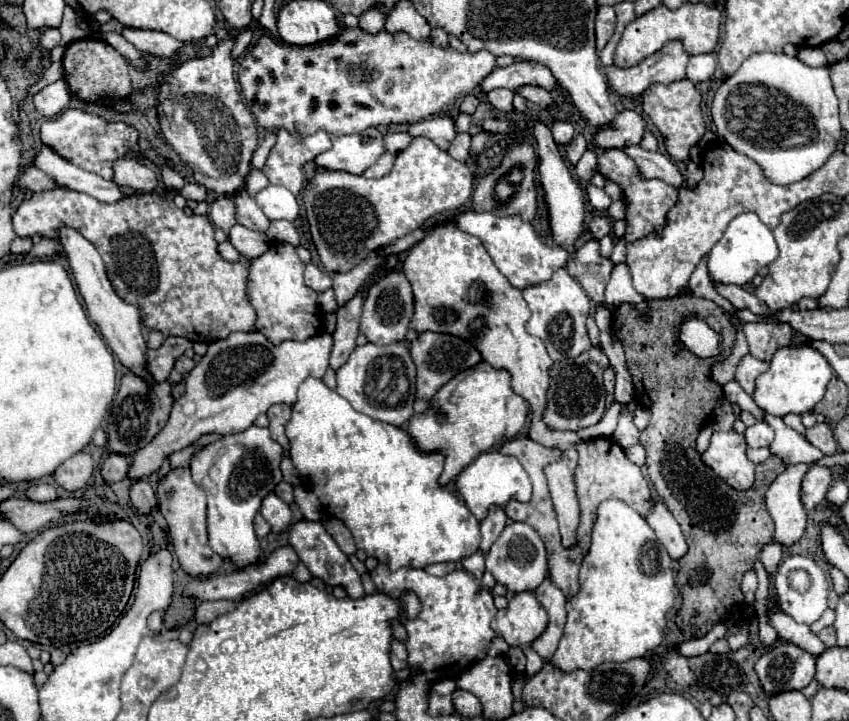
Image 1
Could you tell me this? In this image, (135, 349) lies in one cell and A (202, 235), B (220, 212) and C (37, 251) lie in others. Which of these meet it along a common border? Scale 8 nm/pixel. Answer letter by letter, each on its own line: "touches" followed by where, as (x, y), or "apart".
A: touches (105, 269)
B: apart
C: touches (61, 245)

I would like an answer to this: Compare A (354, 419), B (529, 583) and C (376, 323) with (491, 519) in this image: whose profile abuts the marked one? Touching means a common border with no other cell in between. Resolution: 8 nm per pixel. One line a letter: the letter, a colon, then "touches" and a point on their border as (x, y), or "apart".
A: touches (480, 534)
B: touches (495, 539)
C: apart

